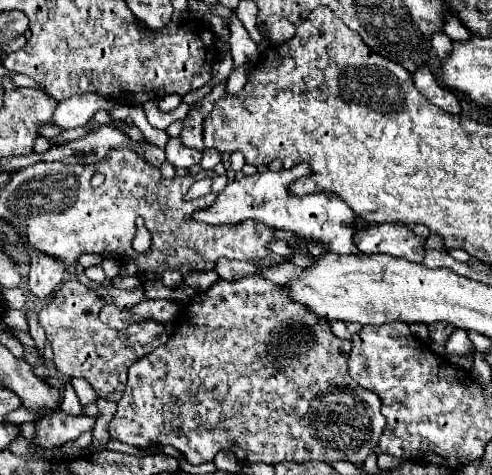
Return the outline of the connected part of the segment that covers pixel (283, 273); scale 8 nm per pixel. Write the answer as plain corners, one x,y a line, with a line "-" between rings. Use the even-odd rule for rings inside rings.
280,262
280,264
274,264
274,266
258,272
258,276
264,276
266,280
270,280
274,284
286,284
288,280
292,280
292,278
296,278
300,274
302,274
302,268
292,266
288,262

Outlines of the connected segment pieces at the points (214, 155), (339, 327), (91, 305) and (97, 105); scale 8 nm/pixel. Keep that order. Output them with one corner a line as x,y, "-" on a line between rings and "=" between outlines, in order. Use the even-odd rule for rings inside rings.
214,148
205,149
202,155
200,165
204,170
208,170
208,167
213,167
213,165
220,163
222,160
221,153
=
332,322
332,332
338,336
338,338
344,338
344,340
352,340
360,330
362,326
356,326
356,324
348,324
348,322
=
66,280
62,288
52,294
46,308
40,312
40,324
54,350
56,368
64,376
88,380
100,398
118,402
126,388
126,372
130,364
134,364
148,352
168,342
168,336
164,324
154,320
144,320
124,330
112,330
98,318
98,314
103,306
111,302
116,307
125,309
131,308
141,300
147,298
140,289
127,291
113,287
107,289
102,286
90,289
80,284
78,280
=
76,94
68,100
58,102
56,114
52,114
52,126
60,130
84,126
98,110
112,110
114,104
114,100
102,94

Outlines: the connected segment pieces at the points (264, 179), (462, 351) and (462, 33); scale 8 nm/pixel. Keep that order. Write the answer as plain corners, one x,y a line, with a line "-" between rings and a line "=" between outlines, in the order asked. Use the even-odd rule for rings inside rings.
296,166
292,170
280,172
256,172
252,176
242,176
240,180
228,182
228,186
218,194
216,202
208,210
198,210
194,214
196,222
206,222
212,226
240,224
244,220
256,220
276,230
294,232
306,240
320,242
328,252
334,254
362,254
356,250
352,240
356,214
352,208
334,193
318,192
308,196
292,196
288,184
296,178
=
454,328
450,338
446,340
444,348
446,348
448,356
452,356
452,354
456,354
456,356
470,356
470,354
474,354
474,346
472,346
472,342
468,338
468,332
460,330
460,328
=
446,14
446,20
444,20
444,34
448,34
456,42
464,42
472,36
472,32
464,28
464,24
460,24
456,16
450,16
450,14

